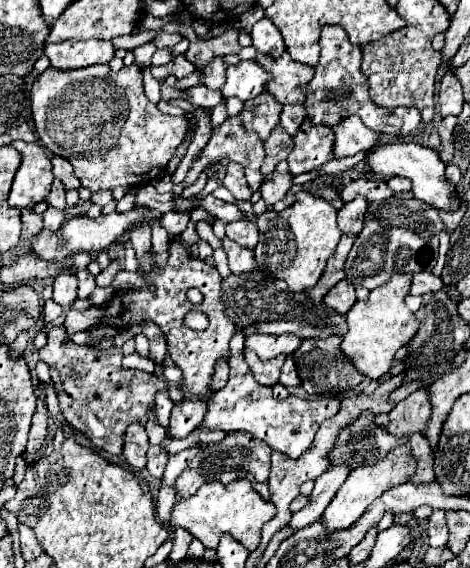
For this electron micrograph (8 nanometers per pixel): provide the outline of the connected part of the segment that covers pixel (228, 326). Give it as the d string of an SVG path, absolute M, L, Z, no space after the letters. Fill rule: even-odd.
M178 240L170 242L170 256L166 268L158 270L154 268L150 274L144 274L150 284L154 284L154 290L148 286L134 288L134 290L118 290L116 296L106 306L90 306L84 312L68 310L64 318L64 330L68 332L68 338L72 334L88 330L96 324L108 324L116 328L126 328L128 324L142 324L142 322L154 322L166 336L168 342L168 354L172 362L182 370L182 382L180 388L184 394L192 396L206 396L210 394L210 382L214 376L214 368L218 360L230 360L230 340L236 332L236 326L226 318L224 306L220 300L220 284L222 278L214 264L208 264L200 258L192 258L186 246ZM188 288L198 288L204 294L204 300L200 304L192 304L186 296ZM190 310L204 312L208 316L208 328L206 330L192 330L184 326L184 316Z

